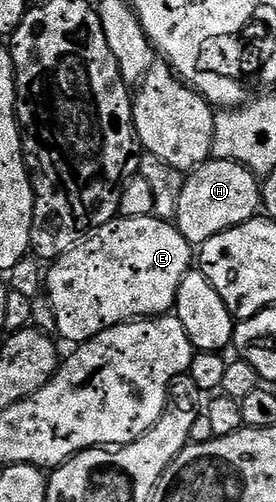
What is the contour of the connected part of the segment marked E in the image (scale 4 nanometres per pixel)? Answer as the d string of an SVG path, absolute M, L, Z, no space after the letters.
M155 214L151 216L143 216L142 218L130 218L129 216L117 215L115 220L106 222L91 236L84 239L81 244L71 248L66 255L58 257L51 261L50 267L46 272L46 298L50 302L50 306L54 310L54 318L56 319L56 332L61 341L69 340L72 346L85 344L86 341L94 339L98 334L102 334L107 328L113 328L119 324L129 323L137 318L155 318L171 313L176 303L176 295L178 294L178 286L182 282L182 278L186 275L194 264L194 248L189 244L186 238L182 238L180 231L176 229L175 223L167 220L159 220Z

